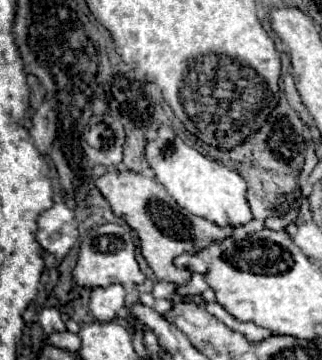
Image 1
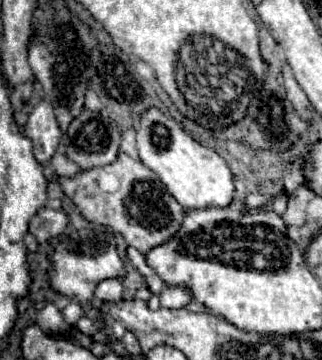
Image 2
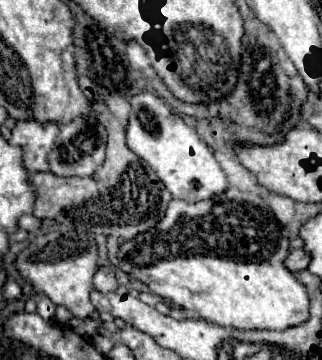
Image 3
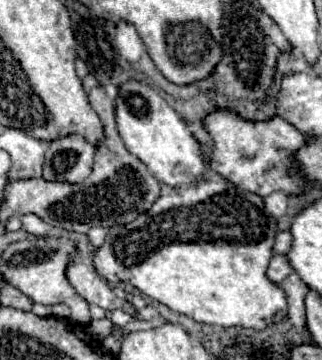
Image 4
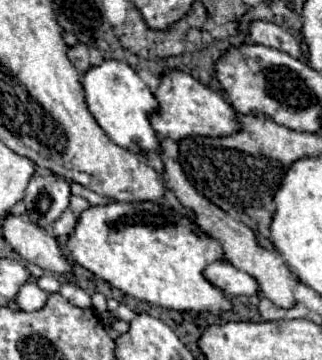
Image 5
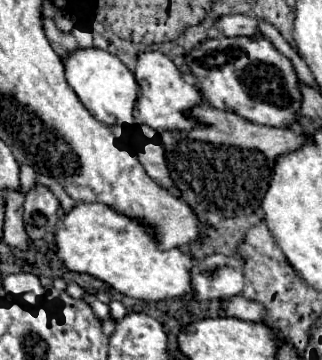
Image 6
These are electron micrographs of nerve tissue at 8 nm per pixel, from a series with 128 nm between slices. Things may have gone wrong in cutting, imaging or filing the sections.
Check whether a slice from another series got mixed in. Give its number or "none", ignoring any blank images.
none

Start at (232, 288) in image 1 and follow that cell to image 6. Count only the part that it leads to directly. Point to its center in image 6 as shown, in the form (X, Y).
(96, 240)

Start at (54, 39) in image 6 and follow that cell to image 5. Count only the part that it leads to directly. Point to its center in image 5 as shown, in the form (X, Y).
(79, 54)

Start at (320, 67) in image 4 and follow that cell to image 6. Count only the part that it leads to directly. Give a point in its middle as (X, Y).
(228, 26)

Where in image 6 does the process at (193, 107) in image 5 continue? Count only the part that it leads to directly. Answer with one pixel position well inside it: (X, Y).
(164, 103)

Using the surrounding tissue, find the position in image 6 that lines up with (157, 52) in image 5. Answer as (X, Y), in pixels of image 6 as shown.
(157, 52)

